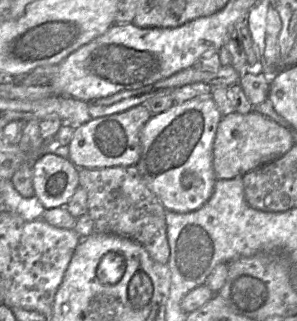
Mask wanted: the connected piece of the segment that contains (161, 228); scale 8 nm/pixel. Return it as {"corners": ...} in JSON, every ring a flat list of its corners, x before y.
{"corners":[[135,165,101,169,80,168,78,176,79,186,87,192,87,213,93,220,93,232,135,241,148,252,154,262,167,264,170,249,166,210,146,186]]}

